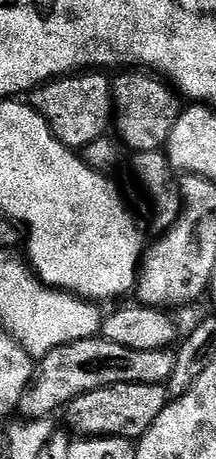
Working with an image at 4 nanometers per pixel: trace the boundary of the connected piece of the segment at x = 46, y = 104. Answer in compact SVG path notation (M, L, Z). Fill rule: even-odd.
M79 73L43 83L29 92L28 103L50 128L51 134L71 149L81 149L103 138L112 123L112 83L102 73ZM107 127L107 131L106 131Z

